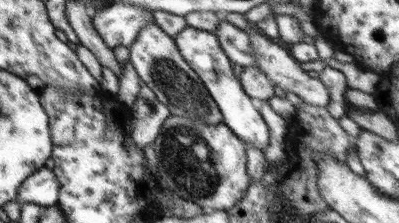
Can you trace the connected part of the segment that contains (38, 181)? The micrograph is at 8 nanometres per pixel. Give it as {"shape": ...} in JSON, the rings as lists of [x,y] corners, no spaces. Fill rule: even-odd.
{"shape":[[[42,167],[30,174],[18,188],[18,201],[40,206],[52,206],[58,202],[60,183],[52,169]]]}

